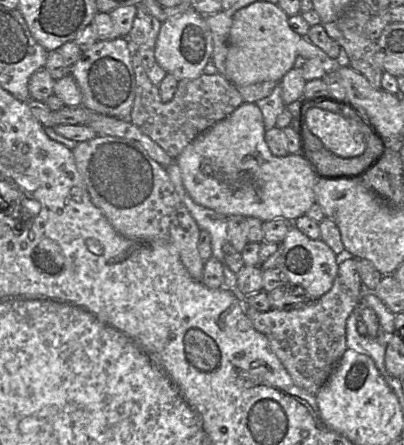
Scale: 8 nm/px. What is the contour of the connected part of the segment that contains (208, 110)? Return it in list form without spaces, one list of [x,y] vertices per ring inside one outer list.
[[[135,49],[132,53],[131,62],[135,75],[136,89],[129,121],[152,141],[158,144],[167,155],[174,159],[174,161],[183,149],[198,135],[212,127],[217,122],[225,119],[244,102],[237,87],[220,74],[202,74],[196,79],[180,80],[178,81],[177,89],[173,98],[169,102],[163,102],[158,87],[148,78],[141,57],[135,52]]]

